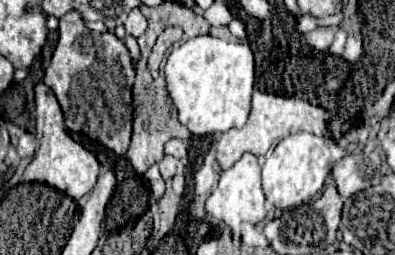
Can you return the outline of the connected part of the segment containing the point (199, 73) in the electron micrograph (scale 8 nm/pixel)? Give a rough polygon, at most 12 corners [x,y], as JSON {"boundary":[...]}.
{"boundary":[[211,35],[165,63],[167,91],[193,135],[243,127],[253,51]]}

